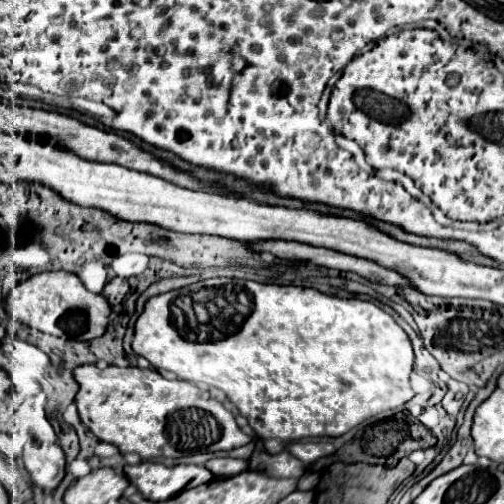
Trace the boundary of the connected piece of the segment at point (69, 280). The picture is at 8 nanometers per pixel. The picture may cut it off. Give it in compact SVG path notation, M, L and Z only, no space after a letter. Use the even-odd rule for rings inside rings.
M43 271L21 281L5 301L7 313L23 325L47 335L73 341L91 341L105 333L111 307L103 295L95 295L85 289L75 273L67 271Z

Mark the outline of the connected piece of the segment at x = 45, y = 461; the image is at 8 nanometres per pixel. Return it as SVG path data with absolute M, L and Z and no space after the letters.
M57 441L27 445L23 451L23 461L31 479L45 491L53 491L65 475L65 455Z

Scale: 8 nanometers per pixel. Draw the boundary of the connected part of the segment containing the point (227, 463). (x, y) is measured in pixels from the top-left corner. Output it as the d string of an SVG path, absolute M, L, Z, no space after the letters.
M231 457L213 458L205 463L215 478L230 477L248 470L248 460Z

